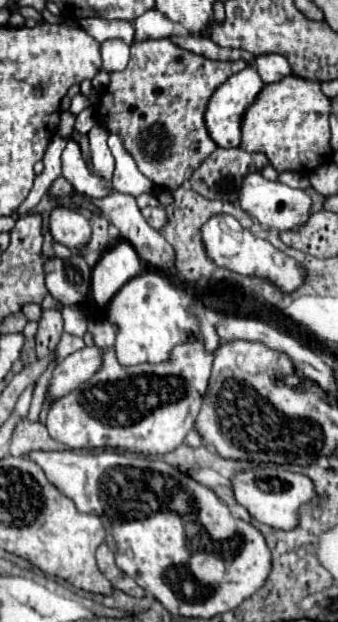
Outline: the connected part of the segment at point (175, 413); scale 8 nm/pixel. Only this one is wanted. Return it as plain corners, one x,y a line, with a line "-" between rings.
99,321
89,323
89,331
93,333
95,345
105,349
103,367
89,381
51,405
45,421
49,435
69,449
87,451
117,447
157,455
177,449
193,427
207,391
213,355
205,353
203,341
201,345
197,341
181,345
173,353
173,361
161,365
121,367
113,357
115,327
109,321

